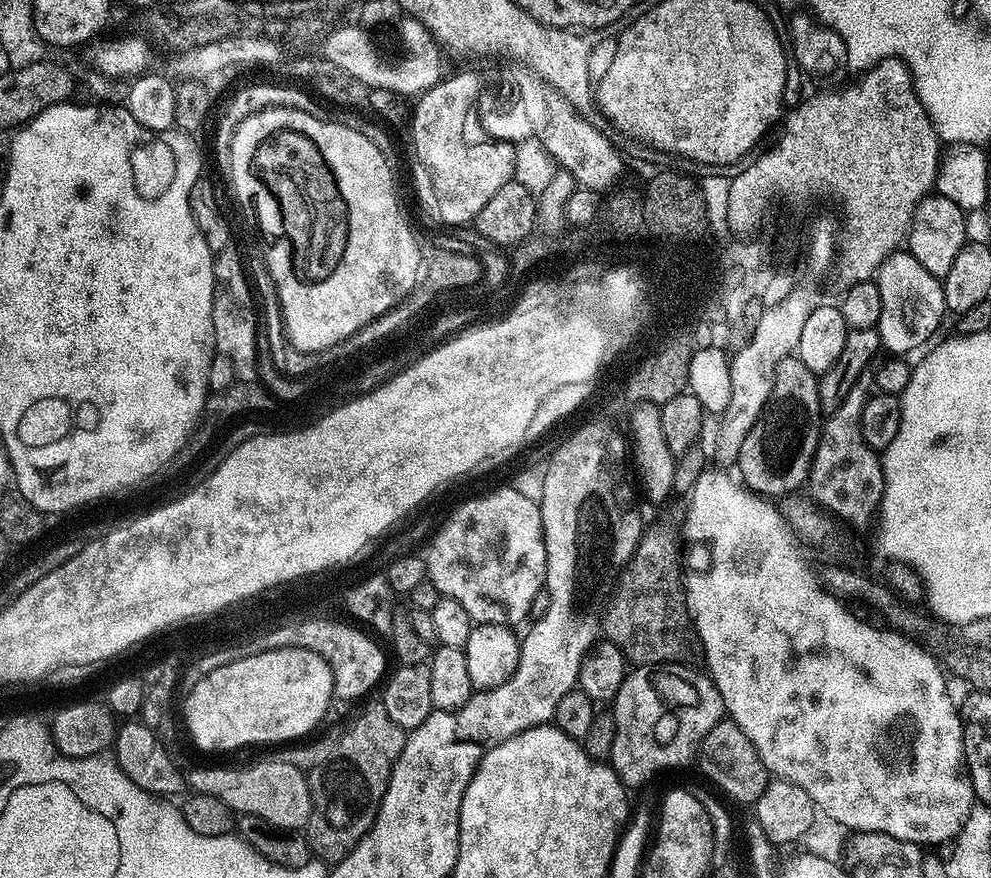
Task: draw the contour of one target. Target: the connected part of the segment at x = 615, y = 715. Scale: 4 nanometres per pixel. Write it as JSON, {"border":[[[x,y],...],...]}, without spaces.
{"border":[[[687,663],[653,664],[636,666],[625,675],[610,711],[614,722],[614,746],[610,766],[624,783],[625,789],[640,788],[651,776],[664,772],[667,768],[680,768],[697,759],[700,744],[714,730],[714,726],[725,715],[724,703],[718,694],[712,677],[703,671],[695,672]]]}

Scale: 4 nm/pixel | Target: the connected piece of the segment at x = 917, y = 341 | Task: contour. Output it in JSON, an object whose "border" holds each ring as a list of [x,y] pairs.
{"border":[[[907,250],[891,252],[880,263],[874,279],[882,294],[882,314],[878,325],[881,345],[889,348],[892,354],[908,354],[904,352],[923,349],[946,317],[943,283]]]}

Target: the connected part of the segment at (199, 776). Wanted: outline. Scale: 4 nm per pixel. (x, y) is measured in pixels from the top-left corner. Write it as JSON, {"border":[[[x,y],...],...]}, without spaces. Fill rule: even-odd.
{"border":[[[274,758],[248,764],[245,768],[196,768],[187,773],[186,784],[193,793],[218,798],[233,813],[266,818],[266,822],[274,822],[274,826],[307,829],[312,813],[305,769],[289,766],[287,762],[278,762]]]}

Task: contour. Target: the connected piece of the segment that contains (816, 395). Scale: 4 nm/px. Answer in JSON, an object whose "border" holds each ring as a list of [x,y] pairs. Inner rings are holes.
{"border":[[[793,354],[782,358],[778,362],[778,370],[774,374],[774,386],[768,399],[764,413],[754,422],[750,434],[742,442],[740,457],[735,467],[740,468],[738,473],[743,487],[749,492],[755,492],[765,498],[784,498],[789,494],[796,494],[799,488],[803,489],[808,483],[808,475],[812,469],[812,459],[816,454],[816,447],[820,441],[822,431],[822,413],[820,411],[820,382],[817,373],[806,370],[806,362]]]}

